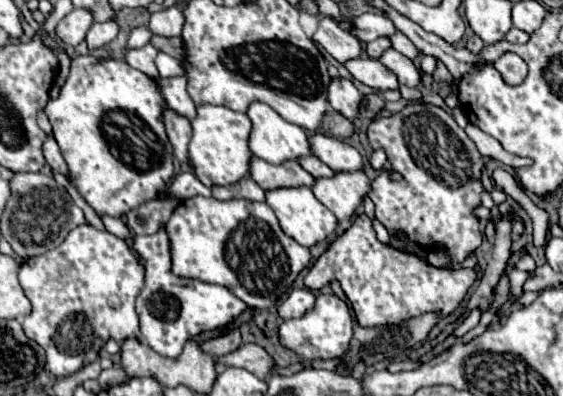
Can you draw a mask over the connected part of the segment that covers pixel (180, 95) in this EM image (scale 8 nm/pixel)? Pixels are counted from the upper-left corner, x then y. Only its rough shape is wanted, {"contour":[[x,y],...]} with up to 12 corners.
{"contour":[[184,74],[158,80],[168,108],[190,120],[196,104]]}

